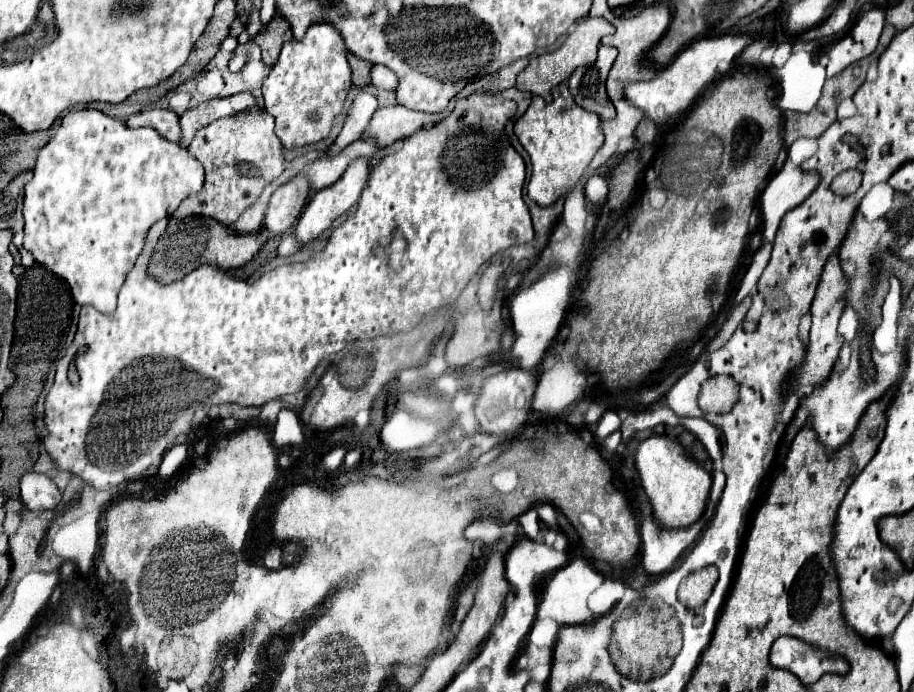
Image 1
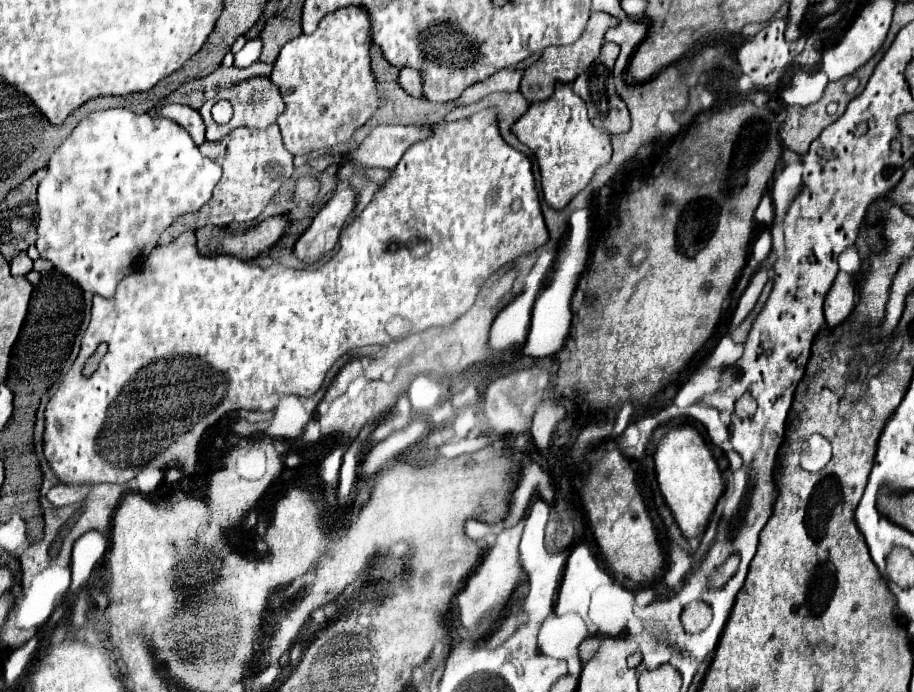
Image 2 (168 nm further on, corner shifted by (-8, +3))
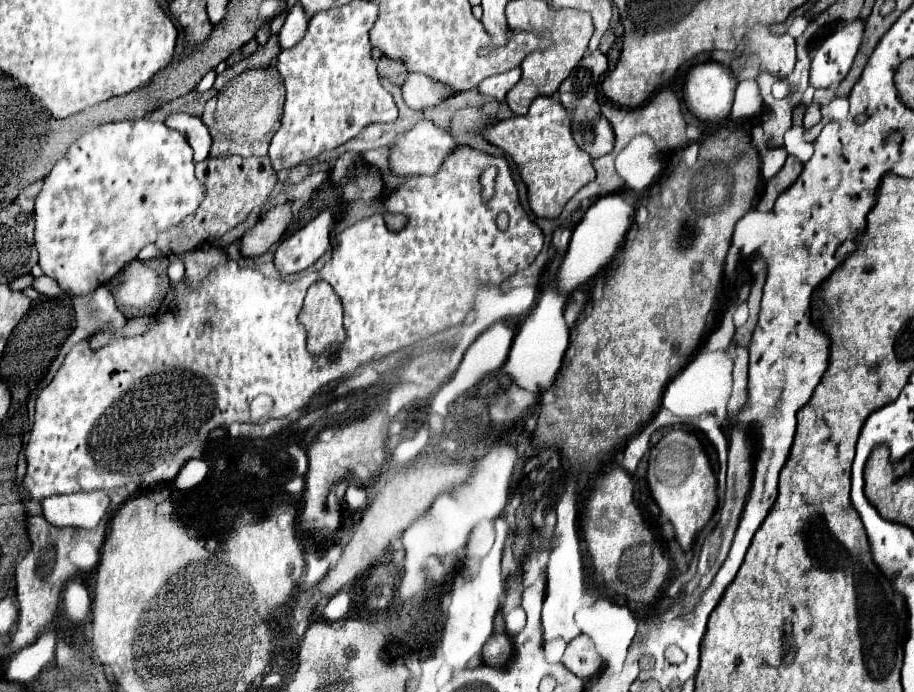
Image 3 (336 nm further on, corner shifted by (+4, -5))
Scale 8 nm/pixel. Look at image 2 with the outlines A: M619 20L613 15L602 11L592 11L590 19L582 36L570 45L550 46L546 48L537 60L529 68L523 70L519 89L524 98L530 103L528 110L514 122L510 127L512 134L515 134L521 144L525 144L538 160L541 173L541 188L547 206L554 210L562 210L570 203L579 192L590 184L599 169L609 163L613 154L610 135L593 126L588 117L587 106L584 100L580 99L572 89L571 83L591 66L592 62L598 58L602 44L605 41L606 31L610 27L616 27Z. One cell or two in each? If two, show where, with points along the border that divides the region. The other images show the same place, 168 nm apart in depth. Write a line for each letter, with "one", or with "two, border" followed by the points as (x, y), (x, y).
A: two, border (570, 83), (558, 82), (553, 87), (552, 94), (546, 99), (530, 103)

